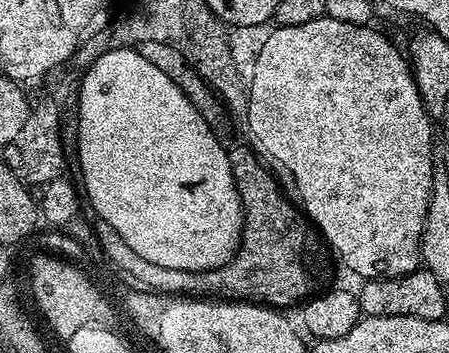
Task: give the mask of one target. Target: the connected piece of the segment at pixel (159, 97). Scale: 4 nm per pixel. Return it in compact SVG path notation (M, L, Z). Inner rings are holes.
M115 47L113 51L101 50L100 56L89 65L88 71L83 72L79 85L79 112L80 124L78 125L77 155L78 170L88 175L88 191L92 191L92 203L100 207L100 215L104 215L104 223L138 253L138 257L146 257L146 261L154 265L163 265L165 269L186 269L187 271L213 271L222 265L226 265L235 255L240 245L240 231L244 227L244 210L238 197L238 189L234 185L234 177L230 173L230 161L228 160L228 147L220 144L221 136L212 130L190 105L190 97L174 85L174 81L166 77L159 67L146 61L139 55L136 49L131 47Z

